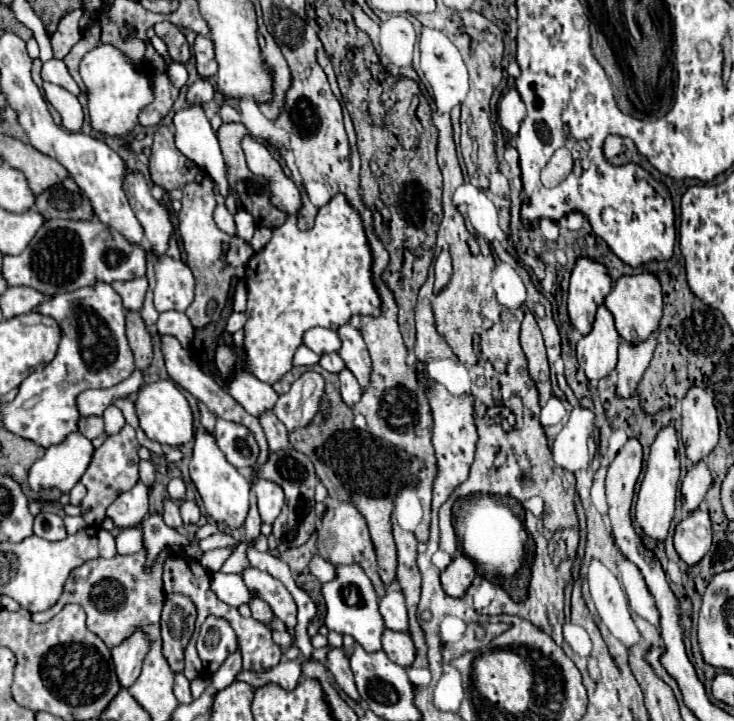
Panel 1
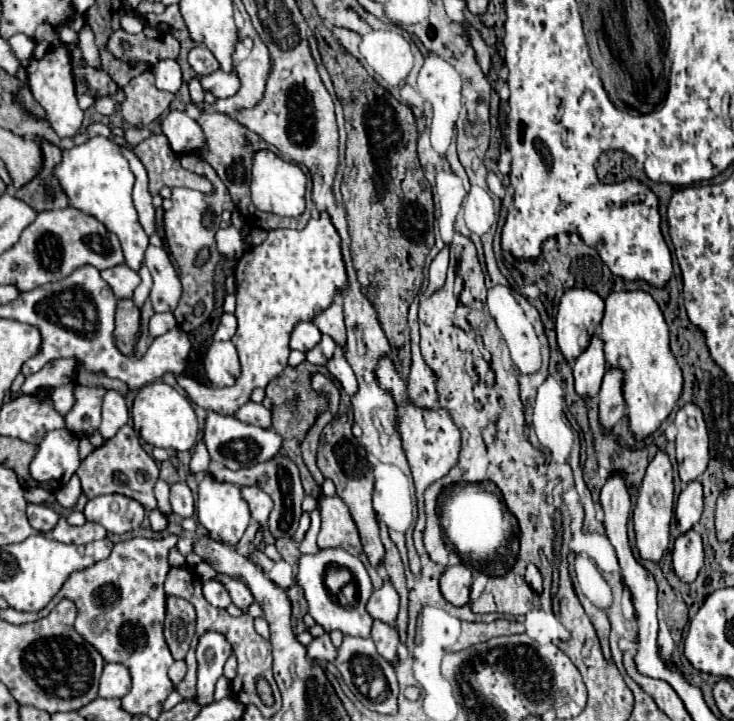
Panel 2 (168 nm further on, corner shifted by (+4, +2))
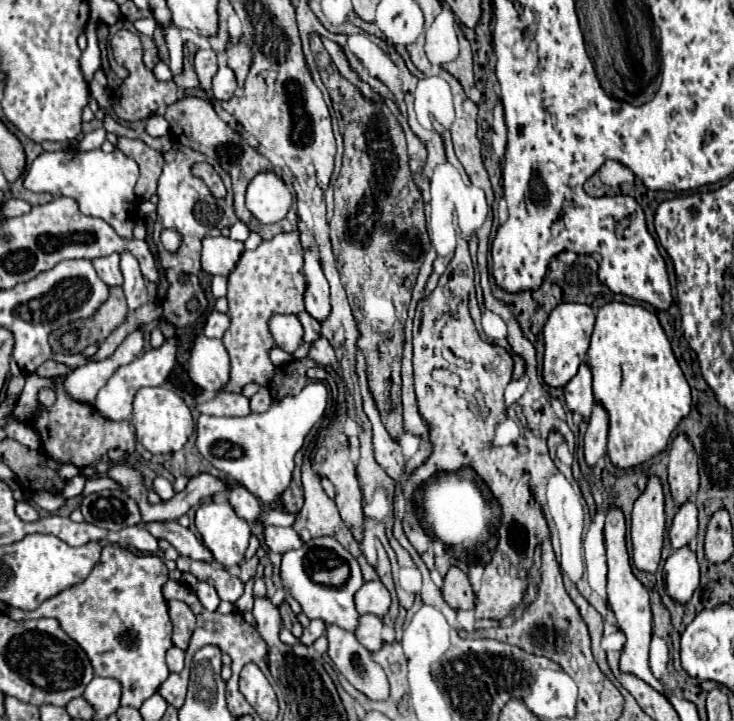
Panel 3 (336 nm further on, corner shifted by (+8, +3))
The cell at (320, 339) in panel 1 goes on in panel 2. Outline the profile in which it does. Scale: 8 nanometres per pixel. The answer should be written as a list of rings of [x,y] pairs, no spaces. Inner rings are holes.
[[[298,323],[290,337],[290,347],[298,351],[308,351],[320,343],[320,329],[314,323]]]

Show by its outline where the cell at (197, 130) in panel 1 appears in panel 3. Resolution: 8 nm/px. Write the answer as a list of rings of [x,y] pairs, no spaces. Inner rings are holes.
[[[150,116],[146,122],[146,132],[152,138],[160,138],[160,136],[166,136],[170,132],[170,126],[168,126],[164,116]]]

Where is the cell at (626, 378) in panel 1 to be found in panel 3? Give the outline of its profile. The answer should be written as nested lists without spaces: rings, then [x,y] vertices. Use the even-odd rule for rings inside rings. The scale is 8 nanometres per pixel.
[[[596,402],[592,418],[588,422],[588,432],[584,434],[584,460],[590,468],[606,454],[606,442],[608,442],[608,414]]]

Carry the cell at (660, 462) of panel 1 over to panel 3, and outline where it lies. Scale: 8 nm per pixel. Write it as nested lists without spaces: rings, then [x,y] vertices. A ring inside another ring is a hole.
[[[656,476],[648,480],[646,490],[634,502],[632,510],[632,558],[642,572],[656,572],[664,540],[664,494]]]

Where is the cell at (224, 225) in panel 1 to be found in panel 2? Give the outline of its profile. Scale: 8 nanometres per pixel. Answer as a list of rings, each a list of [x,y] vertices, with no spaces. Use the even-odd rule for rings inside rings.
[[[234,227],[220,229],[216,233],[216,243],[218,243],[218,251],[228,259],[230,257],[240,257],[244,253],[244,239]]]

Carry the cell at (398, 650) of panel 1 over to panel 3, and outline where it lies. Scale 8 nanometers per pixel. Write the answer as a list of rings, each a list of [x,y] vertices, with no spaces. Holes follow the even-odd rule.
[[[364,614],[358,618],[358,626],[354,630],[354,636],[364,648],[368,648],[370,652],[376,652],[384,644],[380,632],[382,632],[382,620],[374,614]]]

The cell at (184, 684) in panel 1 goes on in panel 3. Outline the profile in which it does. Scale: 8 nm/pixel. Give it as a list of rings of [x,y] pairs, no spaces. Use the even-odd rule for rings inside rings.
[[[172,646],[168,652],[166,652],[166,664],[170,668],[170,672],[180,672],[184,668],[184,650]]]

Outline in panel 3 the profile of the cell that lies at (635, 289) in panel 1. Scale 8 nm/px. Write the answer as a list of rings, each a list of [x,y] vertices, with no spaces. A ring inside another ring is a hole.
[[[610,302],[598,310],[592,342],[586,360],[592,372],[592,392],[594,400],[604,406],[608,412],[608,458],[616,468],[634,468],[644,464],[646,460],[658,456],[666,450],[672,432],[678,422],[690,414],[692,396],[690,386],[678,366],[678,360],[670,348],[670,342],[656,318],[656,314],[648,312],[638,304]]]

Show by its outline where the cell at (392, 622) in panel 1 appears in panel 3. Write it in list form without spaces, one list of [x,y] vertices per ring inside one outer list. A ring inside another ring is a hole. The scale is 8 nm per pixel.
[[[380,580],[364,582],[354,596],[358,614],[374,614],[382,618],[390,608],[390,594]]]

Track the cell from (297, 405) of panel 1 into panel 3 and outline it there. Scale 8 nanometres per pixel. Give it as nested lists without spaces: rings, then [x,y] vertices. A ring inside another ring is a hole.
[[[262,386],[262,388],[250,398],[250,408],[252,408],[254,412],[264,412],[268,406],[270,406],[270,392],[268,392],[266,386]]]

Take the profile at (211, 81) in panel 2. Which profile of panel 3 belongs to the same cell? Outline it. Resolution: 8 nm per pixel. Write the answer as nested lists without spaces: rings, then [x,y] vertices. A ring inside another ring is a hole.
[[[219,66],[212,80],[212,94],[216,100],[230,100],[236,92],[236,76],[228,66]]]

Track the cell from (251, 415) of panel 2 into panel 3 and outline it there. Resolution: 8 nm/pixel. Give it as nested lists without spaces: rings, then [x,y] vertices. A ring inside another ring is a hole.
[[[220,390],[210,400],[200,402],[198,406],[200,414],[212,414],[212,416],[246,416],[250,414],[248,398],[236,392]]]

